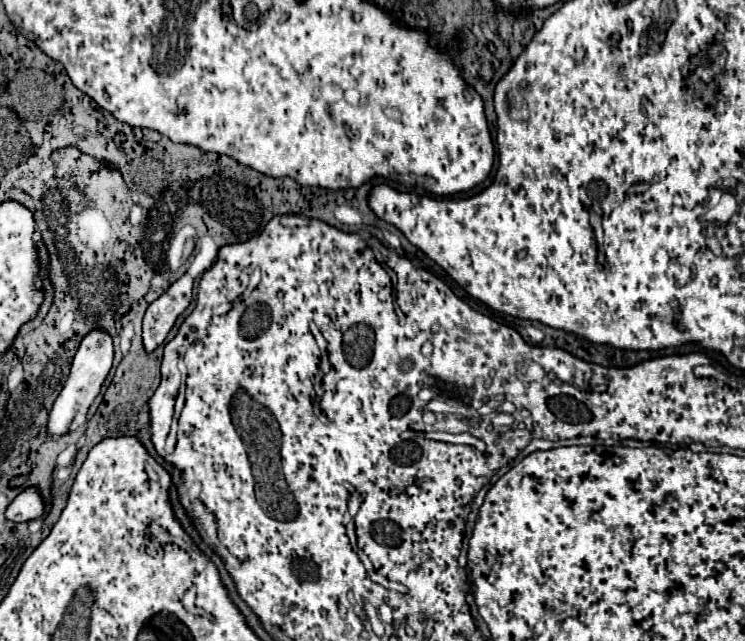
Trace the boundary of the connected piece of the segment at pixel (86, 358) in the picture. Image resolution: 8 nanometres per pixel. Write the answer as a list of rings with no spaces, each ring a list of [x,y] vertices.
[[[93,329],[89,331],[81,343],[79,343],[79,349],[75,353],[75,359],[73,359],[73,365],[71,365],[71,373],[69,373],[69,379],[63,387],[63,391],[59,393],[51,413],[49,413],[49,435],[63,435],[69,431],[69,423],[73,419],[75,413],[85,413],[89,409],[89,405],[95,401],[95,397],[99,395],[101,391],[101,385],[111,369],[111,363],[113,363],[113,339],[107,331],[103,329]]]

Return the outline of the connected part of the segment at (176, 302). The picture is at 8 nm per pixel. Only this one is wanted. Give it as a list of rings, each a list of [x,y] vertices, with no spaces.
[[[185,273],[147,307],[147,313],[143,317],[143,345],[147,351],[157,349],[165,341],[177,317],[189,307],[193,295],[191,291],[193,279],[189,273]]]

